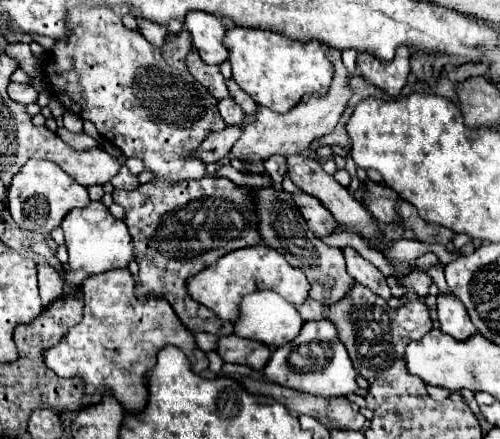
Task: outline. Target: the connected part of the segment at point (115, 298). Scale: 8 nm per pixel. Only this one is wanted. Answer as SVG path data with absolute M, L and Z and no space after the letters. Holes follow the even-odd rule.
M127 268L87 276L81 288L85 300L83 320L73 326L59 344L43 352L45 364L57 376L81 376L89 394L107 388L107 394L115 396L125 410L139 412L145 408L147 400L145 372L151 370L151 360L155 366L157 352L167 344L185 352L195 374L209 368L207 354L197 348L193 332L183 326L163 296L148 296L141 300L135 296L135 278ZM149 321L153 321L153 336L149 334Z

